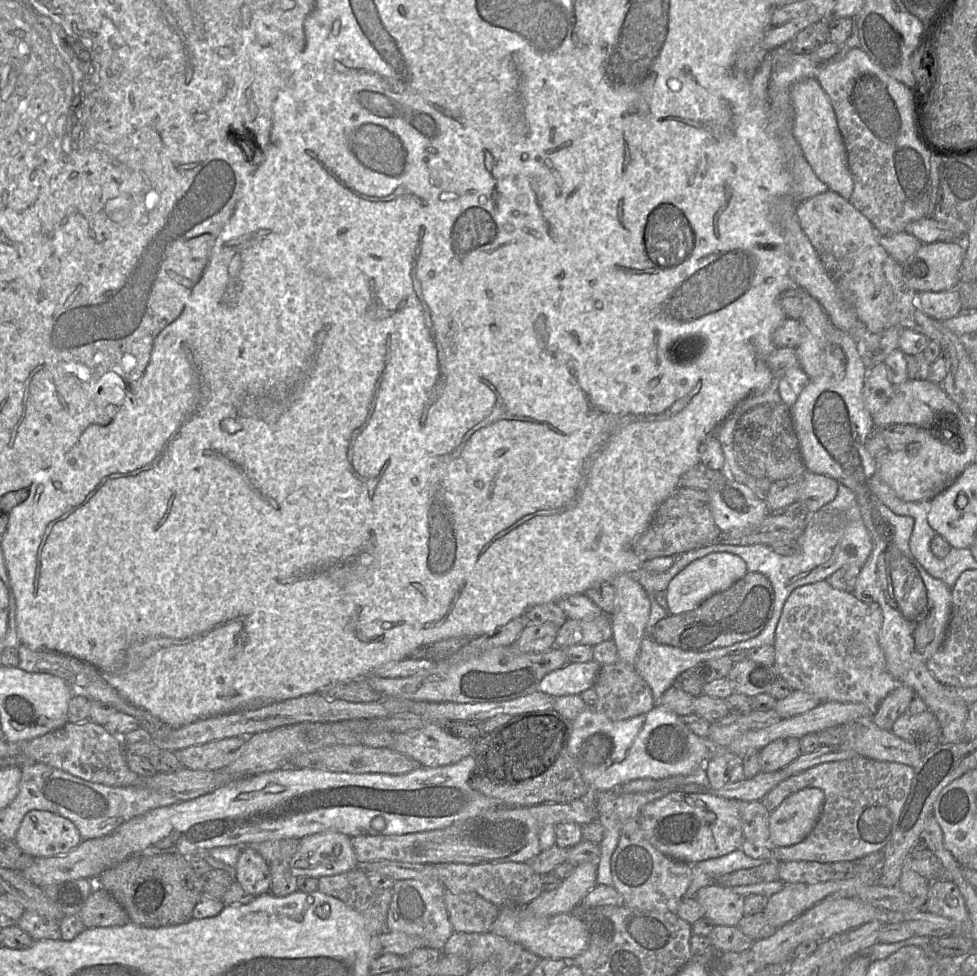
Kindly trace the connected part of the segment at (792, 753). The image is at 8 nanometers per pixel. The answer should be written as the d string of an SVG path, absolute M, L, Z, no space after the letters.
M787 737L769 743L760 751L760 771L778 771L802 754L798 738Z

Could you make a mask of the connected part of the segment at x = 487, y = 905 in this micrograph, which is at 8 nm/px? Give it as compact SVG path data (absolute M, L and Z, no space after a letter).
M446 890L445 906L455 932L486 933L498 917L500 908L474 892Z

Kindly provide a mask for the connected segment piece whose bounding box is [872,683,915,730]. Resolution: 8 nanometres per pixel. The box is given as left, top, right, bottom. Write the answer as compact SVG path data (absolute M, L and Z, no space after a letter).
M898 683L878 705L872 721L881 729L890 730L893 722L905 711L915 696L914 690L905 684Z

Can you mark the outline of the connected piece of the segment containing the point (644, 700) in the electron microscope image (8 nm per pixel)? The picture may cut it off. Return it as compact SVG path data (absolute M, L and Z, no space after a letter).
M618 660L609 665L601 665L593 685L597 701L593 709L612 721L628 720L652 710L656 701L646 681L638 674L634 665Z

